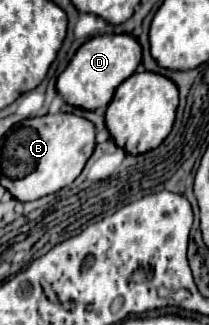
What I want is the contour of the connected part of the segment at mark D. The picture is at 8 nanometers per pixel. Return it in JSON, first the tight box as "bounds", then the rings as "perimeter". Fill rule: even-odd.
{"bounds":[57,33,143,111],"perimeter":[[[129,33],[95,35],[79,47],[71,63],[67,65],[67,69],[59,75],[57,91],[67,103],[81,107],[81,109],[95,111],[99,107],[107,107],[117,87],[135,73],[135,69],[141,63],[141,57],[143,57],[141,43]]]}

